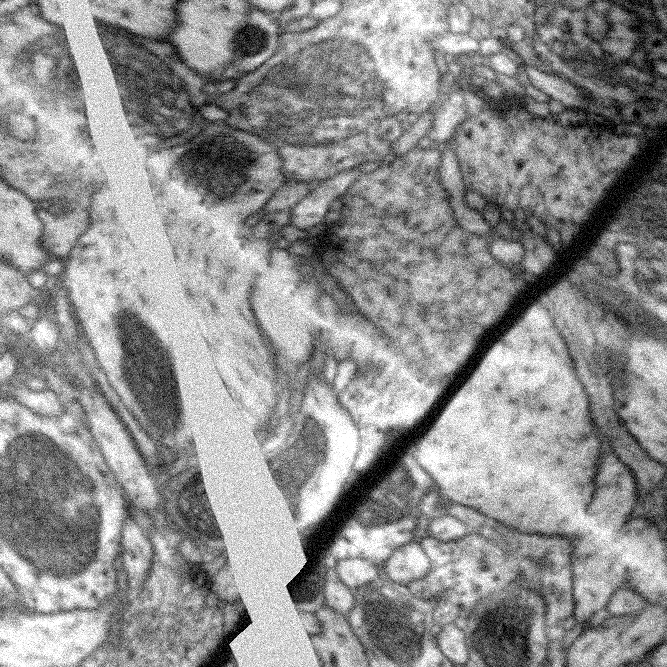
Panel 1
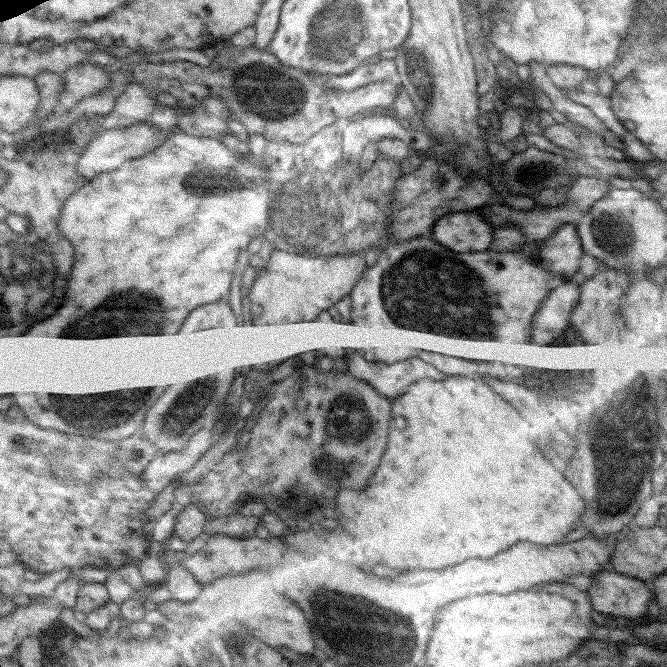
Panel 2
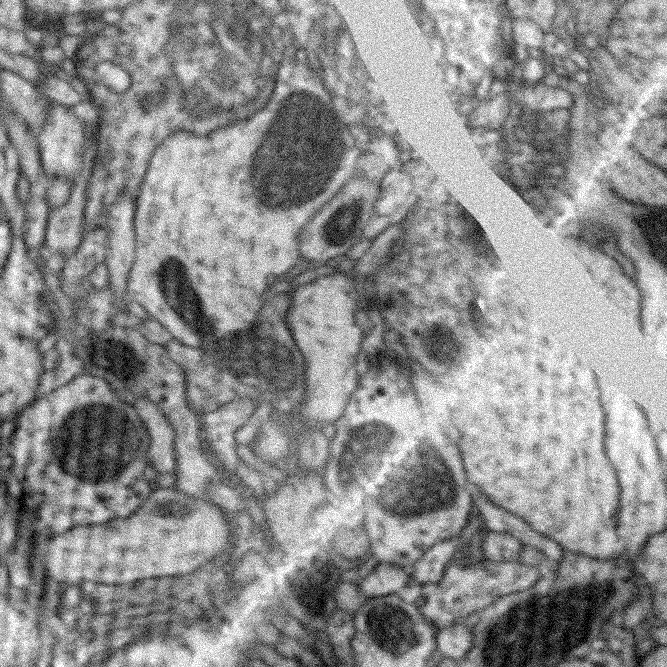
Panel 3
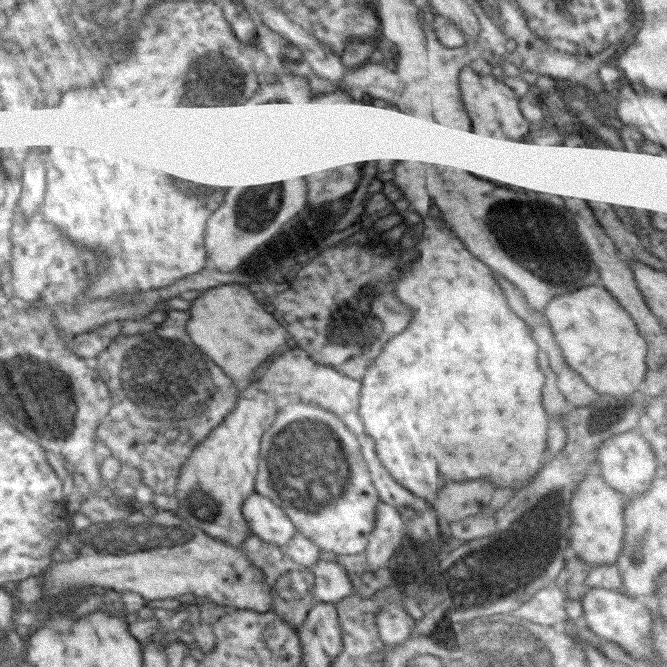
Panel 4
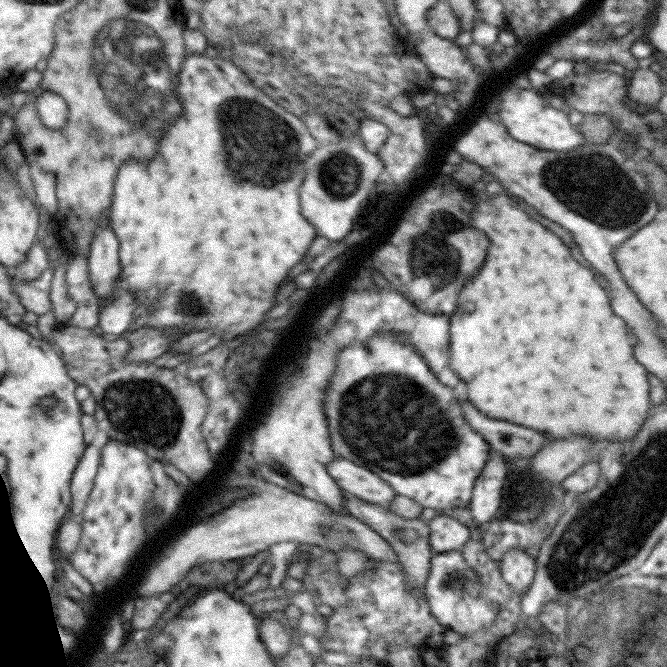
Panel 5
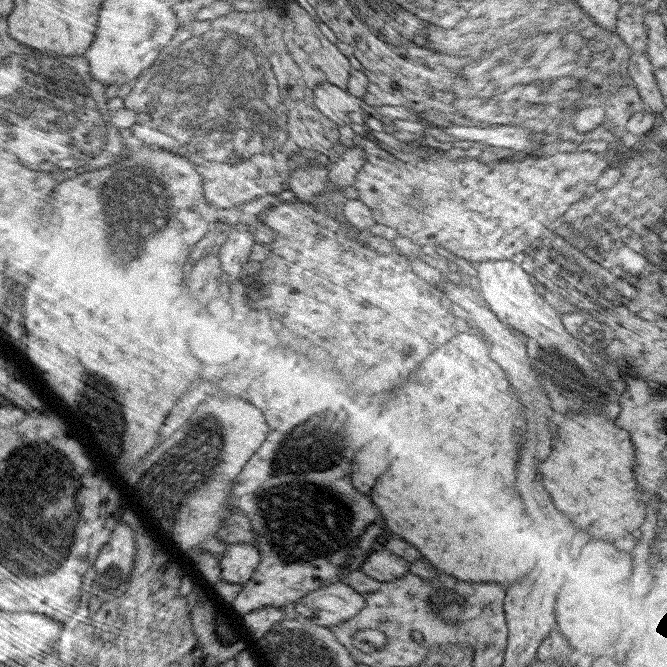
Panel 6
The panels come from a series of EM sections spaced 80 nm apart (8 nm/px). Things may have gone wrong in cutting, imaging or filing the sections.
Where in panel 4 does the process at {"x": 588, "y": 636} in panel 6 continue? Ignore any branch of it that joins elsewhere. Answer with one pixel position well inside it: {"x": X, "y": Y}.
{"x": 596, "y": 519}

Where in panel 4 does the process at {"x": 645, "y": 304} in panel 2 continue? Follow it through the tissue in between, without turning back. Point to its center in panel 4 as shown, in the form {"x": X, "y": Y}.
{"x": 395, "y": 625}

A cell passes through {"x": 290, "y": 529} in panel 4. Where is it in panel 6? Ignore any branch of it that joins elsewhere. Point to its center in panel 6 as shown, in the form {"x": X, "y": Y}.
{"x": 239, "y": 561}

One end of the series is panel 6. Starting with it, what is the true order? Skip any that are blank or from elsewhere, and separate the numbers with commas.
6, 1, 3, 2, 5, 4

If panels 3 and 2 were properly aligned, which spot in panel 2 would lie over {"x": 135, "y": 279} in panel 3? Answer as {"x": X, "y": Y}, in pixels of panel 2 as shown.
{"x": 191, "y": 146}

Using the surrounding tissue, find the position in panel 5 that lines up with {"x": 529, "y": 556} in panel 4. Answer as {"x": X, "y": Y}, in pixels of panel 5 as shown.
{"x": 642, "y": 501}

